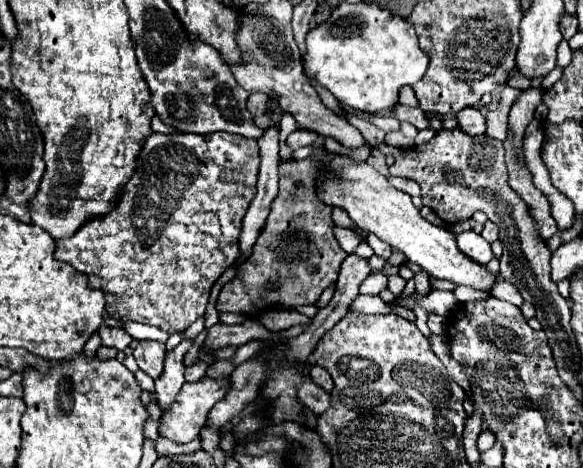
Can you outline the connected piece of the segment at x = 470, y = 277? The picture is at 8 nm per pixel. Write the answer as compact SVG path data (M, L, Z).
M332 158L330 164L324 166L326 174L318 182L320 200L328 202L330 206L338 206L348 212L348 216L366 232L376 234L392 248L400 250L408 262L420 264L432 278L450 280L454 284L464 284L476 290L490 290L492 282L496 280L496 274L486 272L486 266L480 266L472 262L470 258L464 258L456 246L454 234L450 234L444 228L438 228L430 224L422 214L416 210L408 194L392 188L388 184L388 178L378 174L372 166L366 162L356 164L350 158Z

